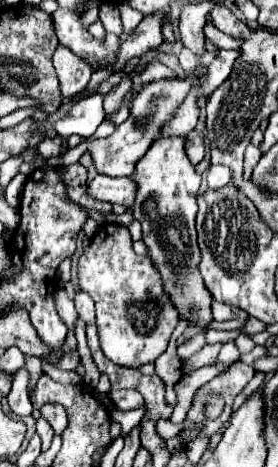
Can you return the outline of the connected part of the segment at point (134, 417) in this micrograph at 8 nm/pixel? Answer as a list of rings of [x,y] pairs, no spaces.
[[[144,407],[129,410],[126,412],[122,412],[120,410],[115,409],[114,411],[111,412],[110,417],[114,421],[117,421],[118,423],[121,424],[122,428],[121,433],[123,437],[125,437],[133,427],[135,427],[141,422],[144,413],[145,413]]]

